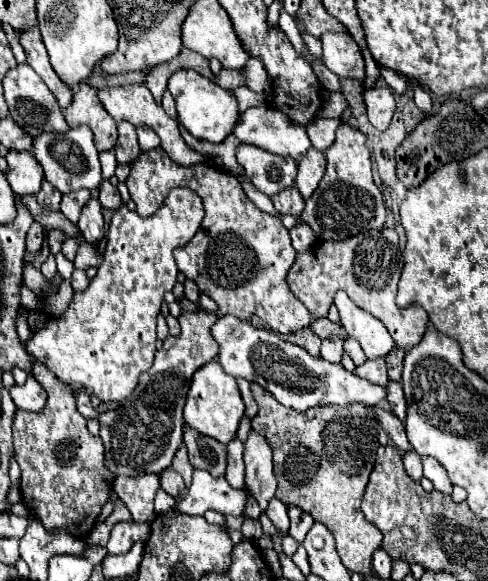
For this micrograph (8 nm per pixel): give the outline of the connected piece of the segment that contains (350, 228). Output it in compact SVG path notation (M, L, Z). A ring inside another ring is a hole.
M340 124L336 130L336 142L326 150L326 174L318 184L318 190L306 200L304 212L300 216L282 216L282 224L290 230L292 226L306 222L322 240L346 240L370 228L384 228L384 198L372 180L370 150L366 136L348 126Z

